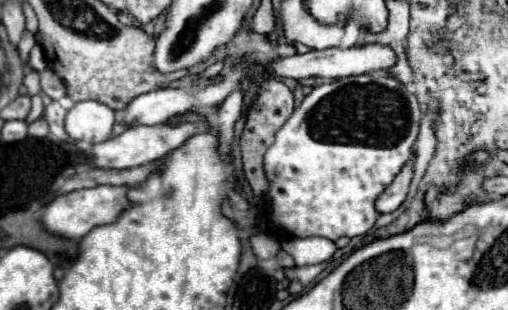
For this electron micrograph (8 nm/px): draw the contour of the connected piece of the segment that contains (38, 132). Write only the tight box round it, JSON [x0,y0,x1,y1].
[28,118,48,138]

